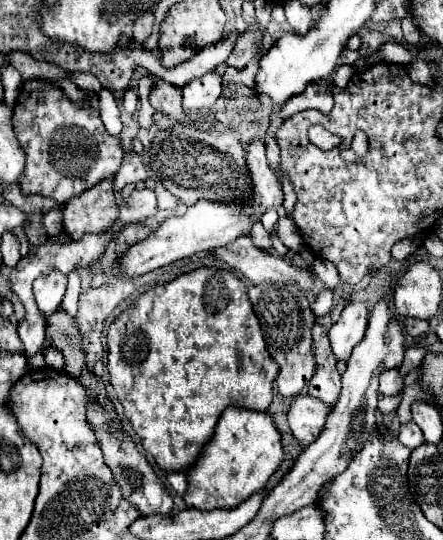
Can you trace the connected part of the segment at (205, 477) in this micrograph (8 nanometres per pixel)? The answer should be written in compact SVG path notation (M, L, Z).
M227 407L215 427L213 437L199 453L195 465L187 469L187 491L183 499L187 507L199 511L233 509L261 491L269 477L279 469L281 461L281 435L269 413Z

